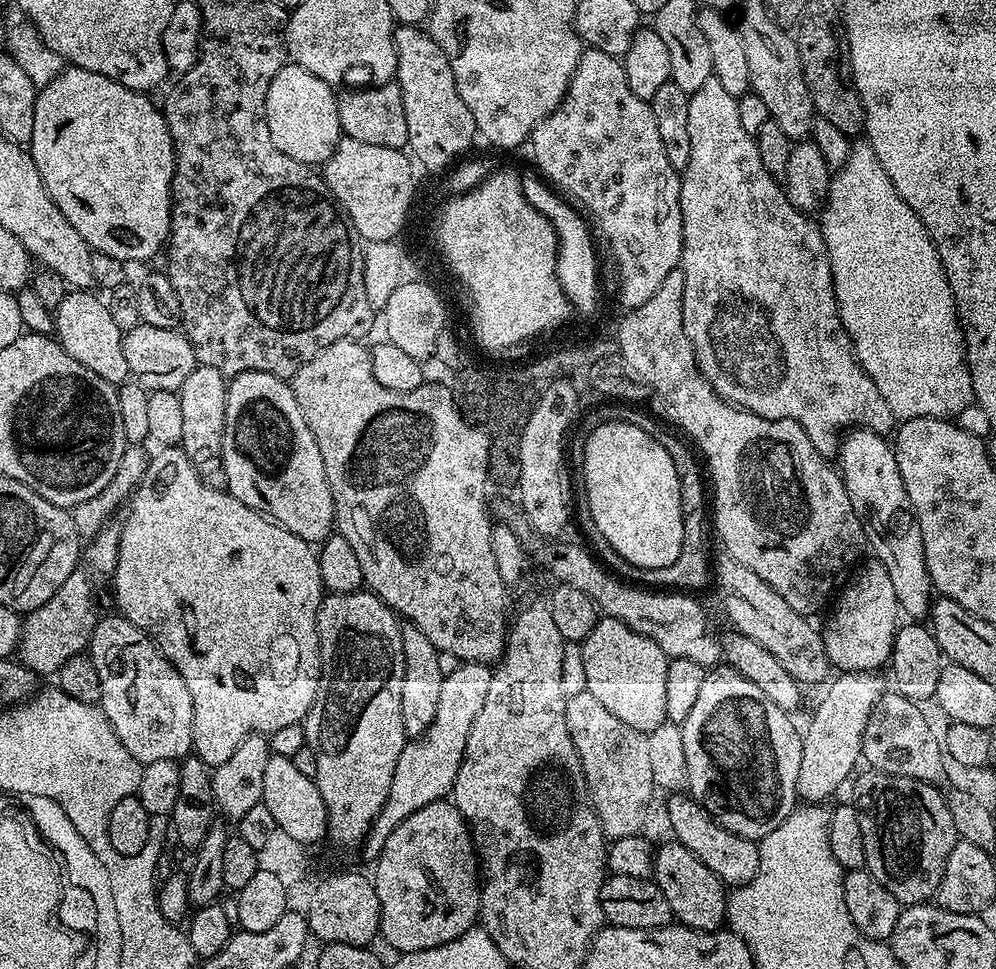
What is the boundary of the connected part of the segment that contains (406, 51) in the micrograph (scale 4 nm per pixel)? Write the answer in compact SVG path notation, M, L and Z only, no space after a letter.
M406 24L397 27L394 32L396 42L396 75L395 83L400 86L402 102L406 110L406 130L408 131L407 147L412 148L411 155L424 168L429 168L432 172L443 173L451 169L465 155L464 151L478 140L476 123L466 110L466 102L462 102L462 94L458 94L458 86L454 82L454 74L450 70L450 62L446 54L434 42L434 38L423 27Z

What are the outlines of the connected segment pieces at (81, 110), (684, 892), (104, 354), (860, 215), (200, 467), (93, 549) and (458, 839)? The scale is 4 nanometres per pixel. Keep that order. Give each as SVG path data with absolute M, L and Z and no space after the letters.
M65 67L48 84L37 91L34 106L34 134L30 141L32 161L38 166L38 174L50 194L50 198L66 214L66 222L78 230L78 234L88 244L89 248L110 254L114 258L131 262L131 260L148 260L151 256L161 255L167 245L172 230L172 176L176 173L176 152L172 148L172 139L168 124L164 121L163 111L148 101L143 92L135 92L102 74L94 74L94 70L85 68Z
M669 842L655 849L652 861L652 876L656 885L666 894L666 902L670 902L673 917L699 932L719 932L725 927L728 914L728 892L726 886L714 874L714 870L706 870L698 858L686 846Z
M72 290L54 309L54 336L60 345L75 358L82 362L86 370L94 370L98 378L106 378L106 382L117 386L129 379L126 366L126 354L122 354L123 335L118 325L110 318L110 310L103 299L95 296L92 290Z
M856 142L848 152L848 157L844 160L844 165L840 169L835 169L834 175L828 182L828 198L822 205L822 211L818 216L820 233L826 242L826 250L830 258L830 270L832 271L832 281L834 282L834 294L836 304L840 308L840 317L844 323L844 329L852 339L852 350L856 354L856 363L878 386L882 398L886 398L886 406L890 406L893 417L897 421L913 420L914 418L926 418L927 416L938 416L941 418L956 418L959 412L964 412L974 404L974 386L970 378L970 370L966 353L964 351L964 329L956 315L956 303L950 290L950 282L944 273L944 267L940 261L938 250L918 214L906 206L902 194L894 190L894 182L890 182L890 174L882 170L882 162L878 162L878 154L874 154L872 147L867 142Z
M197 364L196 369L178 389L182 402L182 438L179 447L194 466L196 476L211 488L227 489L226 470L222 462L222 434L226 422L228 380L214 366Z
M109 526L104 528L87 541L82 548L82 562L75 570L54 590L50 602L38 606L33 612L23 617L20 625L20 646L18 659L25 664L37 677L55 677L60 668L70 658L81 655L91 645L94 626L98 619L96 612L96 592L92 583L99 578L100 572L111 574L116 571L118 562L118 546L120 545L120 528Z
M447 799L435 800L430 806L422 806L422 810L410 814L410 818L390 834L374 867L374 883L380 903L380 936L390 947L397 948L397 953L430 950L448 944L477 923L481 885L478 857L464 815Z

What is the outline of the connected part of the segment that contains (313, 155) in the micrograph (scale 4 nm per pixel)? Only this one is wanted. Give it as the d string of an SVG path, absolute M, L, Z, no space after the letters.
M288 62L274 74L266 94L266 118L270 138L282 154L290 154L298 162L309 166L323 165L340 145L342 133L338 118L338 96L333 85L322 82L310 70Z

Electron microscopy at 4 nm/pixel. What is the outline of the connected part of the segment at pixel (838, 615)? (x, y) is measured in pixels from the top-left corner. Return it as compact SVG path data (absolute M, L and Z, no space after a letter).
M863 561L862 569L839 591L839 598L821 633L829 663L842 672L876 672L880 666L885 667L892 656L893 638L900 622L897 594L886 568L880 561L869 561Z

